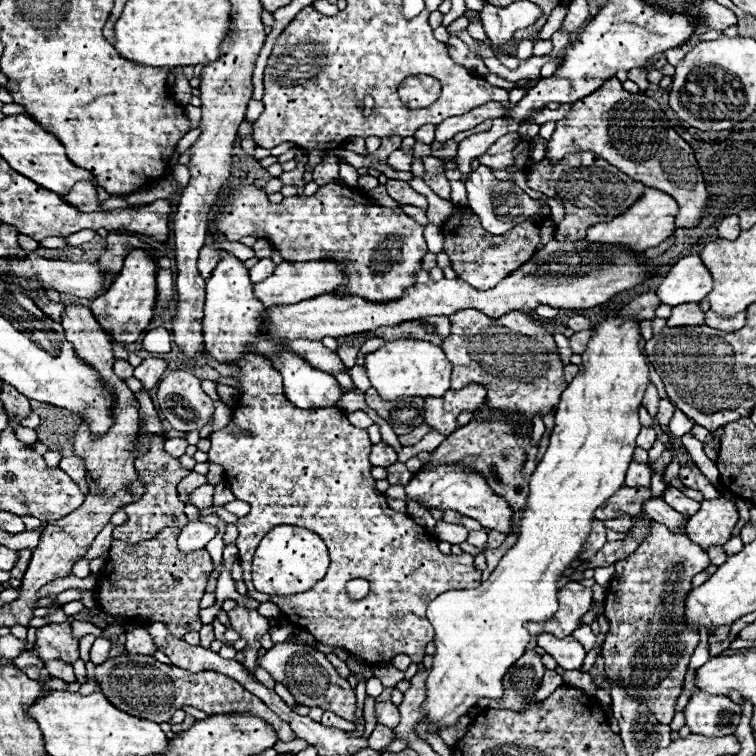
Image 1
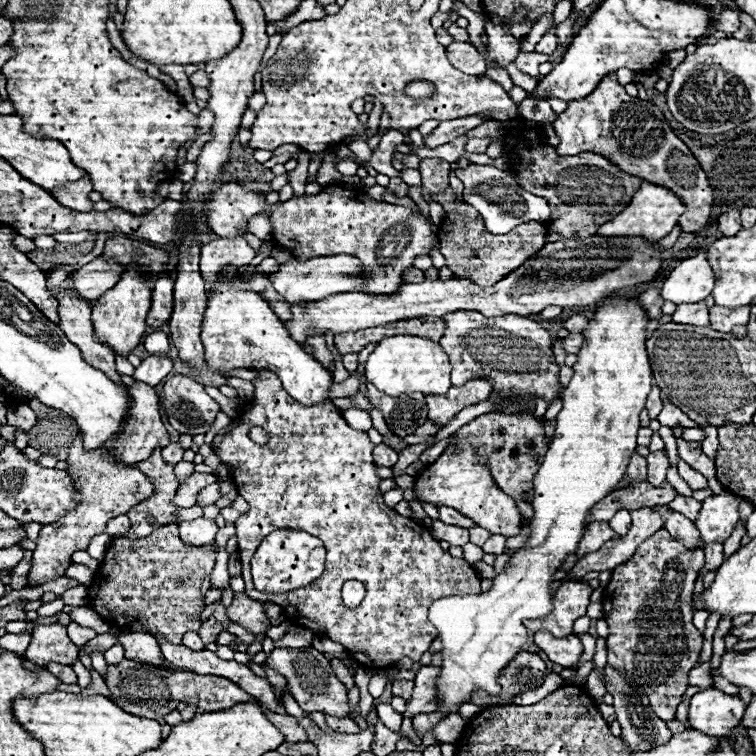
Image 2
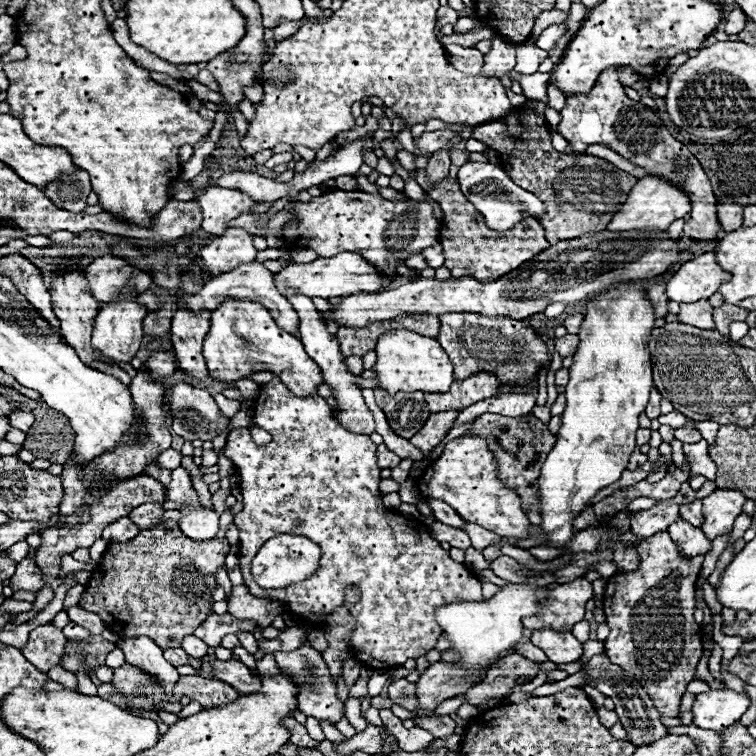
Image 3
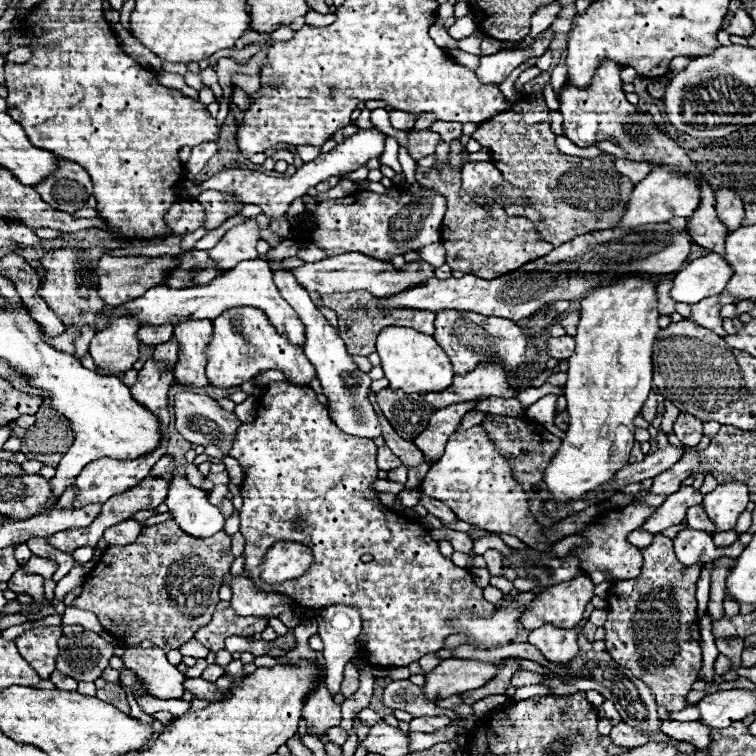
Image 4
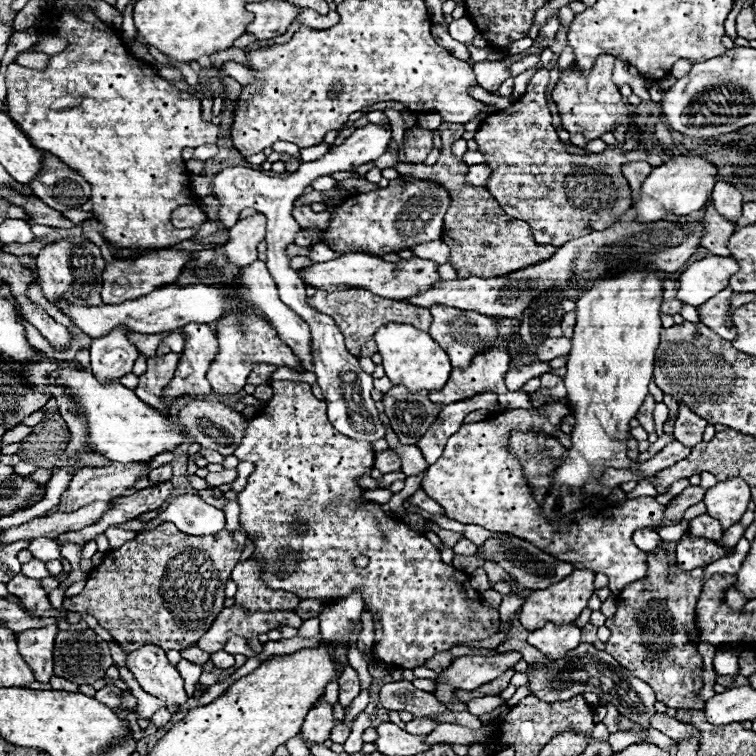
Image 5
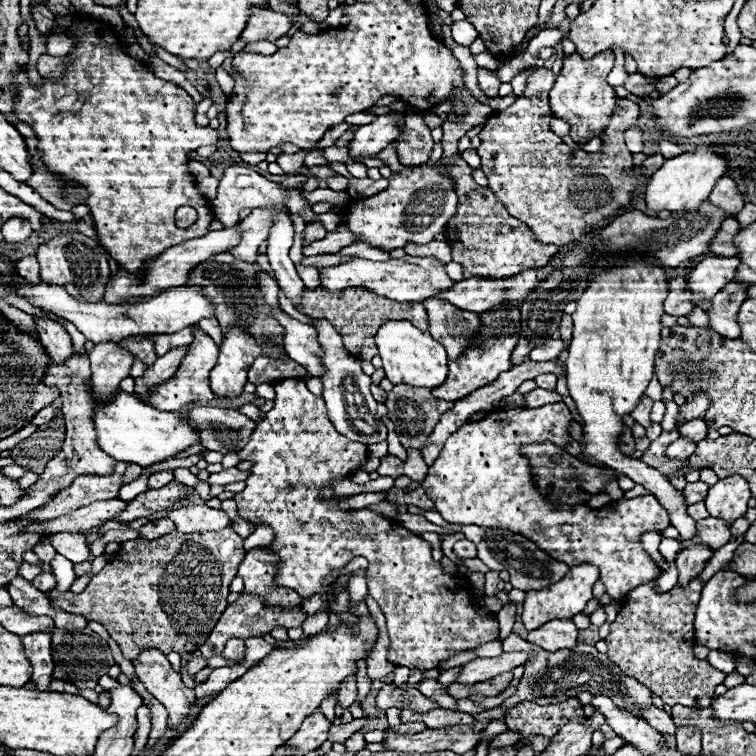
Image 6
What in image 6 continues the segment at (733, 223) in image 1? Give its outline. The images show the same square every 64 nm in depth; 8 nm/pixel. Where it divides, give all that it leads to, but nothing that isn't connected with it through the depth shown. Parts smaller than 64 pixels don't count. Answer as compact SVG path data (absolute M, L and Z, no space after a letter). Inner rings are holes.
M722 176L722 178L716 182L716 186L714 186L708 202L716 204L720 210L728 212L730 216L738 216L738 212L744 208L742 194L738 192L736 182L734 182L732 178L728 178L728 176Z

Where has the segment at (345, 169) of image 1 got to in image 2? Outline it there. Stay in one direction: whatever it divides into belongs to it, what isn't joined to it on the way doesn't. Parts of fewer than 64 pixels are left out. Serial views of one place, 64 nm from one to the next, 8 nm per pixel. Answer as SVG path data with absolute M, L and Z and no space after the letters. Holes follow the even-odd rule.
M344 158L344 160L338 160L338 162L336 162L336 170L338 170L342 176L354 176L356 170L358 170L358 164L352 162L352 160L348 160L348 158Z

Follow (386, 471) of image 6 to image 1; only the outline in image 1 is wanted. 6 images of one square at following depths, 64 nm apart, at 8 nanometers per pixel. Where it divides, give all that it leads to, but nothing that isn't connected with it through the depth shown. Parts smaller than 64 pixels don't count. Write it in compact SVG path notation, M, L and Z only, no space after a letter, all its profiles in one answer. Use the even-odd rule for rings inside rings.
M378 442L372 446L372 452L370 452L370 464L372 466L390 466L396 462L396 450L392 446L388 446L386 442Z

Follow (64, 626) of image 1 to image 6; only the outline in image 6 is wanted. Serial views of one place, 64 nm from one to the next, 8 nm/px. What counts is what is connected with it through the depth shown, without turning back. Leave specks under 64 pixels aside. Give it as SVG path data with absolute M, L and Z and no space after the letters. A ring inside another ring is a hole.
M52 630L46 632L36 632L36 634L28 634L22 636L22 646L28 654L28 660L32 664L32 682L38 686L38 690L48 690L50 682L52 682L52 650L50 650L50 642L52 642Z

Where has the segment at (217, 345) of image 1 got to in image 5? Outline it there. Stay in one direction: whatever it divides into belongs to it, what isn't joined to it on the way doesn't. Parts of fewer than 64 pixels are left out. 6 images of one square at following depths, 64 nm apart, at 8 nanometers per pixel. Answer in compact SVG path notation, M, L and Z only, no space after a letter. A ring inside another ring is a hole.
M238 310L232 312L216 322L218 332L218 352L206 372L208 382L212 384L212 390L220 394L236 394L246 384L246 378L250 376L252 368L256 364L272 364L272 366L286 366L294 372L306 372L306 368L300 364L298 356L278 338L276 330L260 316Z

